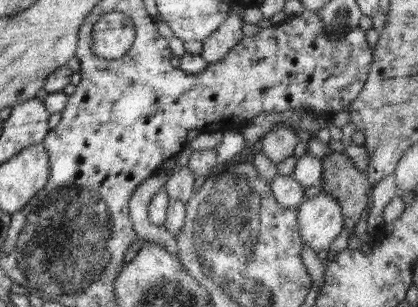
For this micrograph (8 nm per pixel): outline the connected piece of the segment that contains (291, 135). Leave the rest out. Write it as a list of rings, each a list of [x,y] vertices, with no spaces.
[[[278,124],[263,136],[262,153],[276,164],[282,162],[285,158],[291,157],[299,142],[299,138],[293,129]]]

